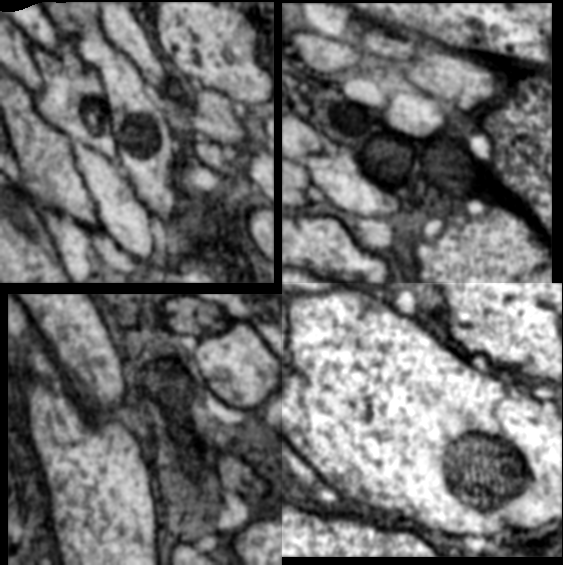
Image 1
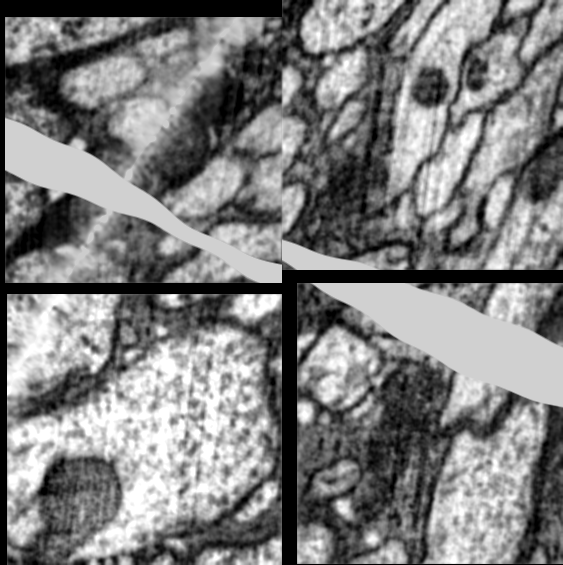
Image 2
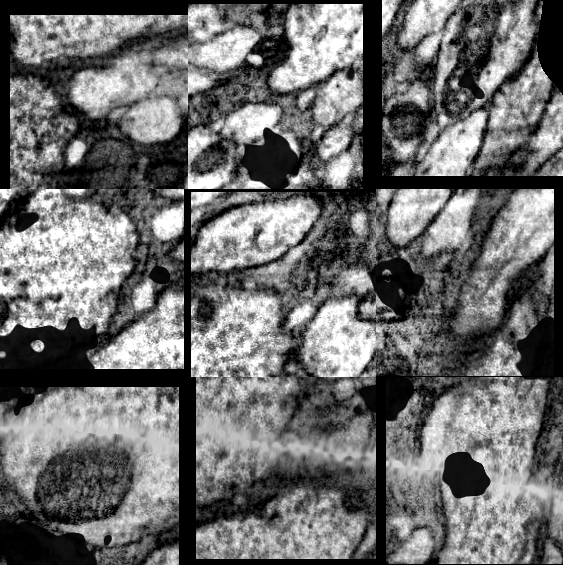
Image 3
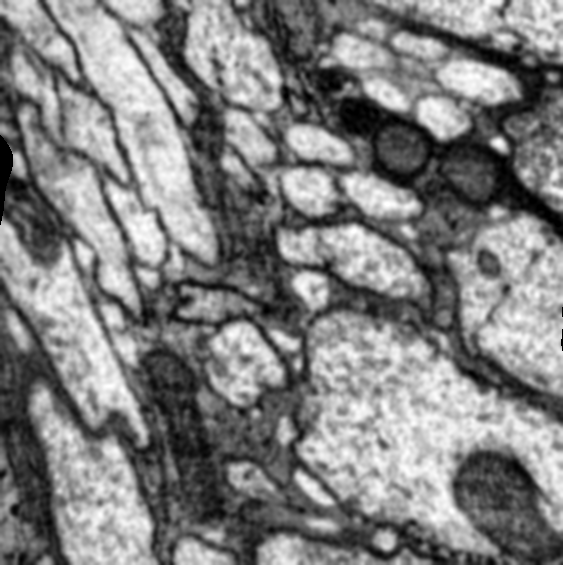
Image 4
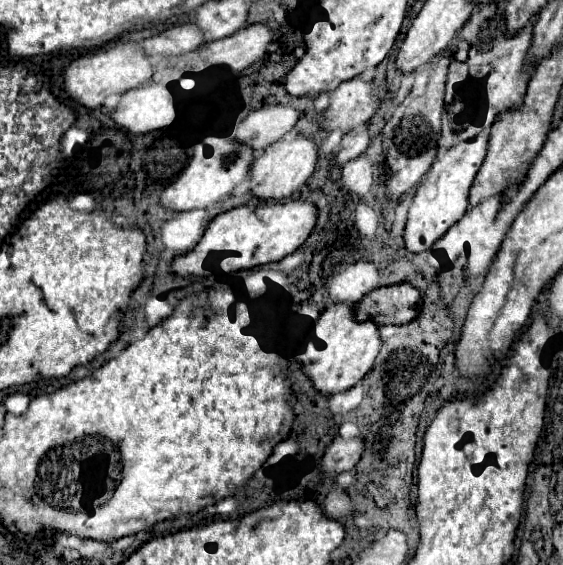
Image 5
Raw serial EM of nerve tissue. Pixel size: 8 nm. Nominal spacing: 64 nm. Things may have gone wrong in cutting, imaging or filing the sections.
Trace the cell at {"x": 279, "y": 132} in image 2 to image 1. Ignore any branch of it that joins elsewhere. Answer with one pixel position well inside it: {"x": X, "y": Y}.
{"x": 296, "y": 140}

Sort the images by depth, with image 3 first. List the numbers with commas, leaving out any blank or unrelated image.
3, 5, 1, 2, 4

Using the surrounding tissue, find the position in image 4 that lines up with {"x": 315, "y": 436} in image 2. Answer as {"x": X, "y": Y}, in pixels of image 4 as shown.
{"x": 260, "y": 428}

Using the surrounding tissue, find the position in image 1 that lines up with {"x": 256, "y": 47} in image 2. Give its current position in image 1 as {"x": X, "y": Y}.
{"x": 317, "y": 73}

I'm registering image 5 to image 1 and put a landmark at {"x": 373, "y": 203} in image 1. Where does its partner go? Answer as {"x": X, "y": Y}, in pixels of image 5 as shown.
{"x": 177, "y": 200}

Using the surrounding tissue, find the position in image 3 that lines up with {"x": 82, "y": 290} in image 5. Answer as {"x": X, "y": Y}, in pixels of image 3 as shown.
{"x": 67, "y": 280}

